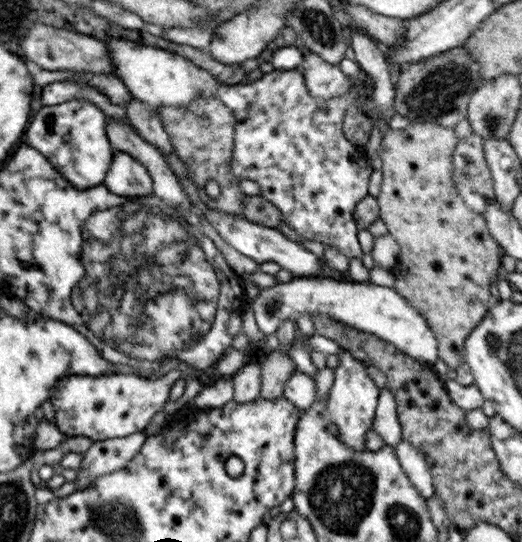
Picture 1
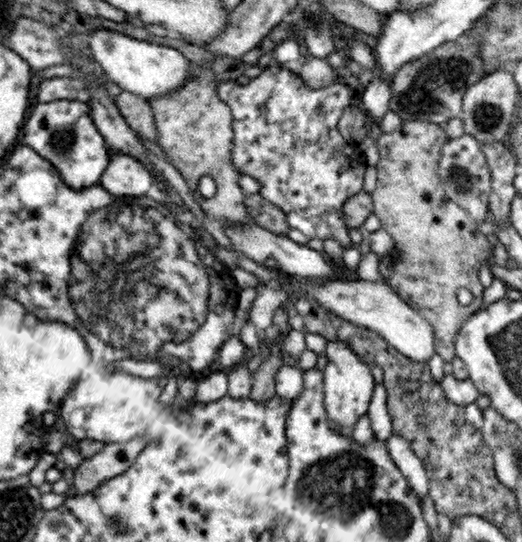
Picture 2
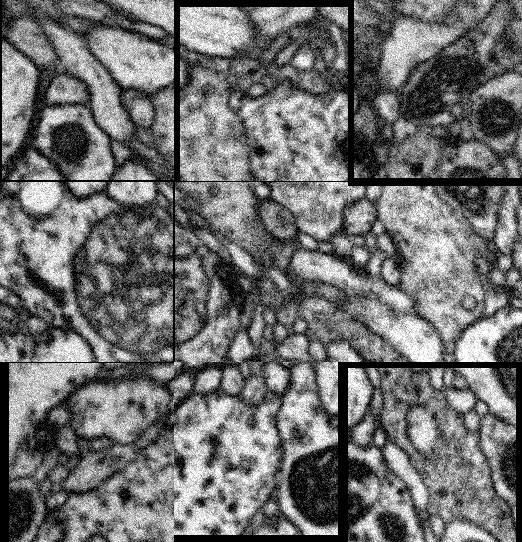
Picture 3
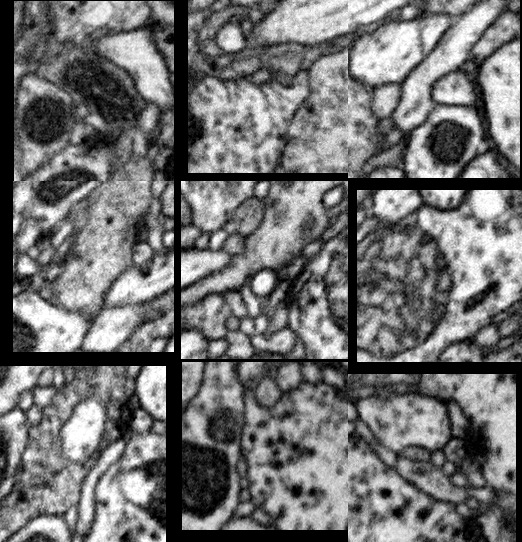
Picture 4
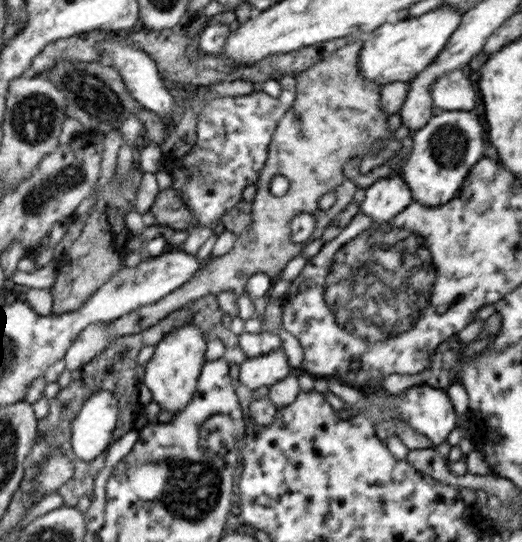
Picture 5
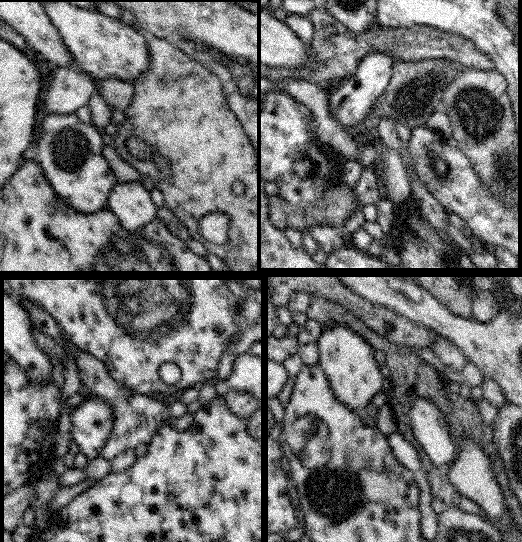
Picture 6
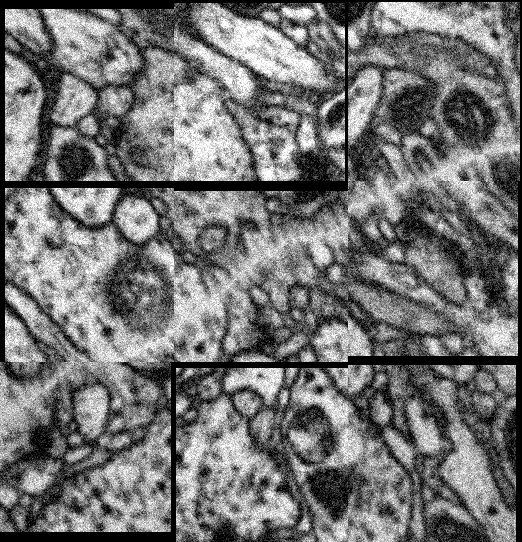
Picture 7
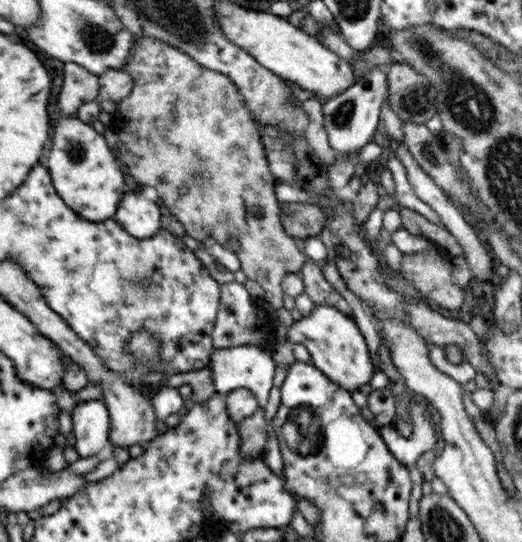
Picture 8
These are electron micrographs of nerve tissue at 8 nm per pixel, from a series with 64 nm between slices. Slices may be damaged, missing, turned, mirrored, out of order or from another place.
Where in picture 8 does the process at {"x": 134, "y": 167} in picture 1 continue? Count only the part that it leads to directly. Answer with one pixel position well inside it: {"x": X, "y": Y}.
{"x": 140, "y": 219}

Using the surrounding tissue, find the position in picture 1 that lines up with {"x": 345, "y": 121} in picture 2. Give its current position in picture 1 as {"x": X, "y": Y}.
{"x": 350, "y": 124}

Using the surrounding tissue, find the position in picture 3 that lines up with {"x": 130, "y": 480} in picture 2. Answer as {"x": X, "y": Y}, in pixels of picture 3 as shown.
{"x": 133, "y": 478}

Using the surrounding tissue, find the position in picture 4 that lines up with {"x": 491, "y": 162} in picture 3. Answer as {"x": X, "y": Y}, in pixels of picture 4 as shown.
{"x": 48, "y": 165}

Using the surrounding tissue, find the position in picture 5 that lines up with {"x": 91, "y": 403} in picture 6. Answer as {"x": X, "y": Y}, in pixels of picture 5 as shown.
{"x": 434, "y": 395}

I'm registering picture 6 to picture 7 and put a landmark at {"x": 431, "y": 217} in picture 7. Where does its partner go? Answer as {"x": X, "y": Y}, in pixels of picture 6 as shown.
{"x": 424, "y": 222}

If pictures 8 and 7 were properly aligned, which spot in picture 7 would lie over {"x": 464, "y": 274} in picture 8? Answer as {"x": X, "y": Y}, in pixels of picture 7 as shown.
{"x": 466, "y": 266}

